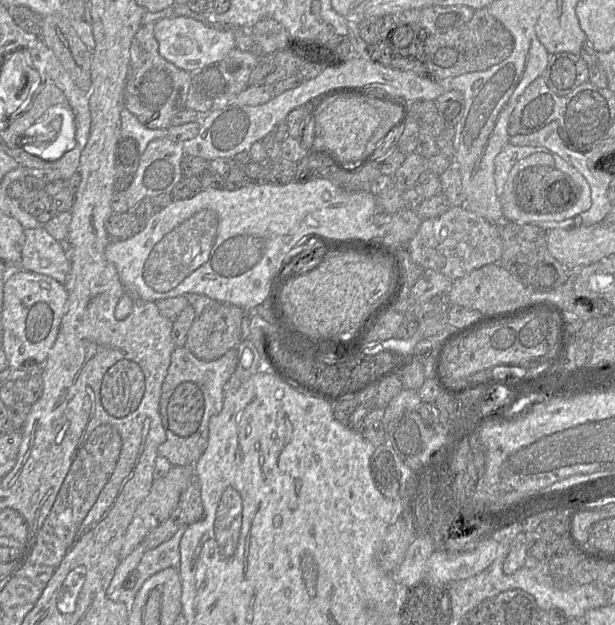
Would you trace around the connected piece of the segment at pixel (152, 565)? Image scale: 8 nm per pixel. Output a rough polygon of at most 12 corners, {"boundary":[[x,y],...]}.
{"boundary":[[179,525],[168,541],[147,550],[129,591],[122,586],[122,599],[130,601],[156,573],[179,569],[180,542],[189,525]]}

